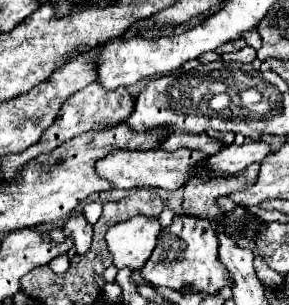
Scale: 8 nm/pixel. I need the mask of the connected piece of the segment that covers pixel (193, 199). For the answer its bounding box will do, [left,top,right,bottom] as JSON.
[184,164,260,222]

